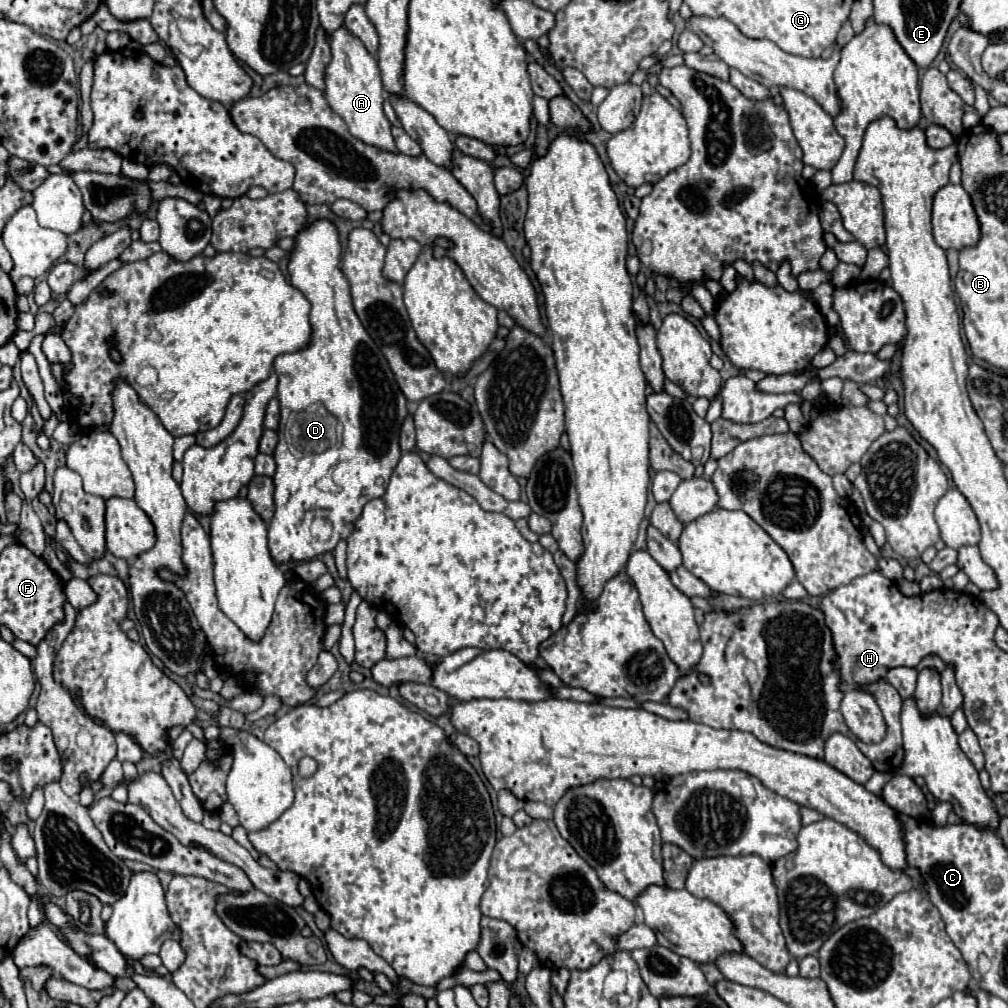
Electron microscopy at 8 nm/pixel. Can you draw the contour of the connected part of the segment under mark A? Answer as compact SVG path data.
M338 28L332 34L332 62L326 68L326 98L336 114L344 118L348 130L354 138L362 140L368 146L380 148L384 152L398 154L396 142L390 132L390 120L382 112L382 82L380 82L380 68L376 58L362 46L362 42L346 32L346 28Z

